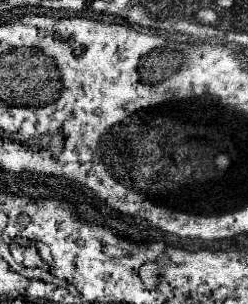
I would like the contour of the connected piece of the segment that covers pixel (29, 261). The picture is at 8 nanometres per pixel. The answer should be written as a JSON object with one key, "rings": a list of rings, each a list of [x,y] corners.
{"rings":[[[28,245],[27,259],[22,259],[22,264],[28,268],[44,267],[44,262],[40,258],[37,248],[33,245]]]}

